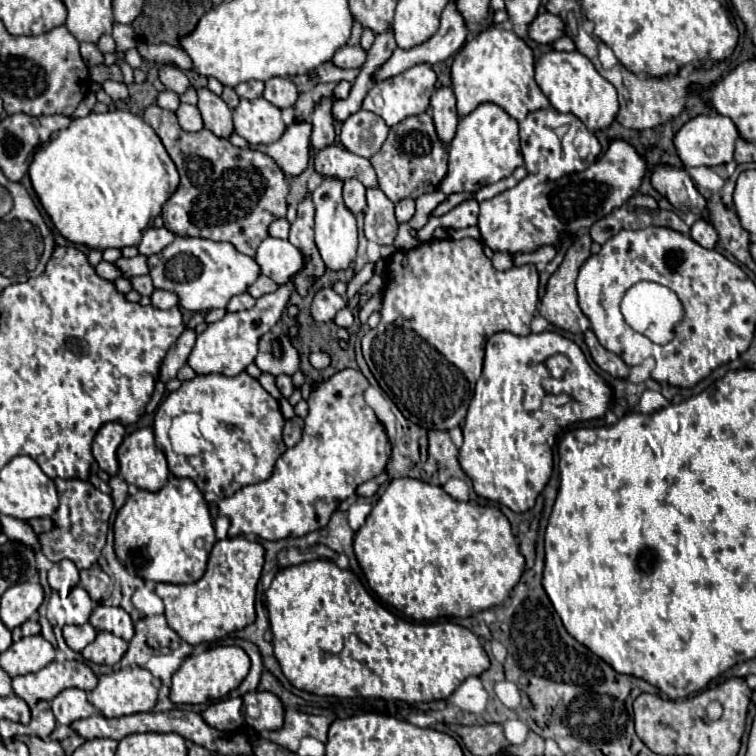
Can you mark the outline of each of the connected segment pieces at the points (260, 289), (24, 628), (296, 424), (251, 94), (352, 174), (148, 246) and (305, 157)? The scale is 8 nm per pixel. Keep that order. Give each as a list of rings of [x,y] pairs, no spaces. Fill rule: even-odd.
[[[260,276],[252,286],[250,286],[250,296],[254,296],[254,298],[260,298],[260,296],[264,296],[264,294],[270,294],[270,292],[274,292],[274,290],[278,290],[278,284],[274,282],[274,280],[270,280],[268,276]]]
[[[28,620],[21,626],[15,628],[14,630],[12,631],[12,640],[13,642],[17,642],[23,637],[39,634],[41,631],[41,626],[36,621]],[[14,630],[20,630],[20,634],[18,634],[20,638],[16,638],[16,636],[14,636]]]
[[[298,416],[290,418],[286,422],[286,426],[284,426],[284,444],[286,446],[294,446],[302,436],[302,428],[304,428],[304,420],[302,418],[298,418]]]
[[[250,80],[250,82],[238,84],[234,90],[236,90],[236,94],[238,94],[240,98],[256,98],[256,96],[262,96],[262,92],[264,92],[264,82]]]
[[[336,144],[324,148],[322,152],[316,154],[314,166],[320,176],[338,176],[340,180],[358,178],[366,188],[378,188],[376,172],[372,168],[370,160],[356,156]]]
[[[148,228],[144,232],[144,238],[142,238],[138,250],[144,256],[152,256],[152,254],[162,252],[172,240],[174,240],[174,234],[170,230],[166,230],[166,228]]]
[[[296,120],[286,128],[278,142],[268,146],[250,144],[250,148],[268,154],[288,178],[300,176],[310,160],[310,132],[312,124],[308,120]]]

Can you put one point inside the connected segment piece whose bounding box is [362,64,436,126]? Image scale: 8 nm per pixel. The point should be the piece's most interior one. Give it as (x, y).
(408, 94)

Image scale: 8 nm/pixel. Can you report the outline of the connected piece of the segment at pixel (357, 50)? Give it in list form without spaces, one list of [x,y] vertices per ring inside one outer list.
[[[356,44],[356,46],[344,46],[336,52],[336,56],[332,58],[332,62],[338,68],[362,68],[366,62],[366,50]]]

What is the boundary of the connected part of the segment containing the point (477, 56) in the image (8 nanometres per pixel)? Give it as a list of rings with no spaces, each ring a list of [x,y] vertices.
[[[490,26],[470,40],[456,56],[450,68],[452,90],[458,102],[458,116],[470,114],[484,102],[498,104],[514,120],[524,120],[530,112],[550,106],[550,100],[542,94],[534,82],[534,54],[522,38],[512,30]]]

